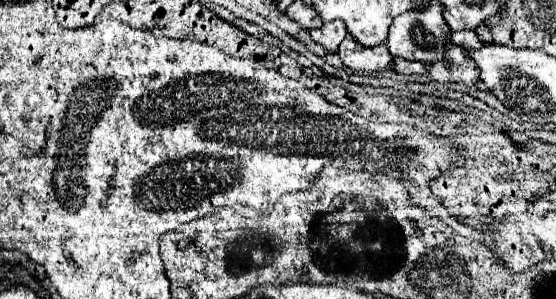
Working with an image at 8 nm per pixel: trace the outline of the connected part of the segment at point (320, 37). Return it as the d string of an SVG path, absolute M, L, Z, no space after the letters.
M331 21L331 23L325 23L319 29L311 29L309 33L311 33L313 41L319 43L327 53L337 53L341 41L347 35L347 29L345 29L343 21Z

